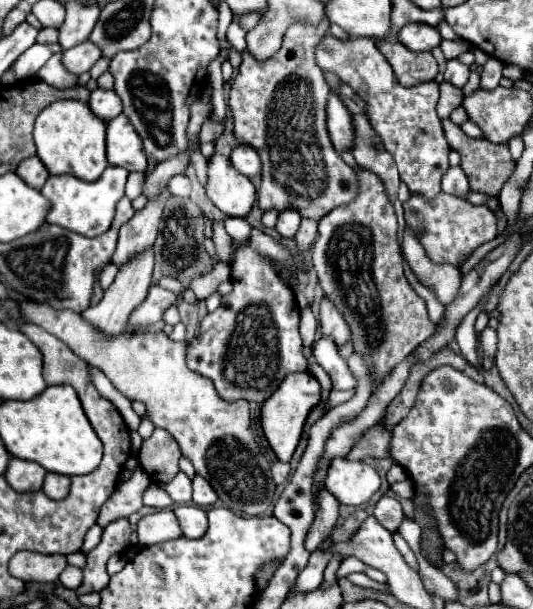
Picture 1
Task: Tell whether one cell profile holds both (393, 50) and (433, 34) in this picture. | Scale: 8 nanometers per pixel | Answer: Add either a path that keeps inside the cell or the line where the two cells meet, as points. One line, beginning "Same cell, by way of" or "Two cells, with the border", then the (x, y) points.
Two cells, with the border (396, 39), (400, 41), (400, 43), (402, 43), (404, 47), (410, 49), (410, 51), (418, 53), (431, 52)

